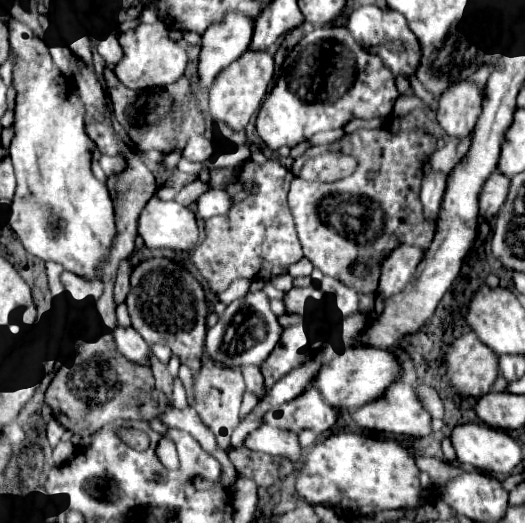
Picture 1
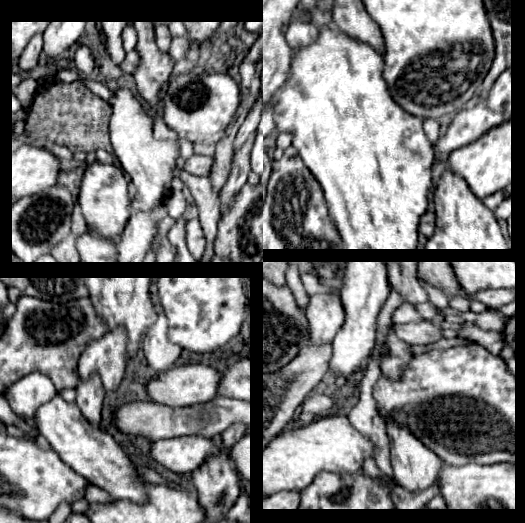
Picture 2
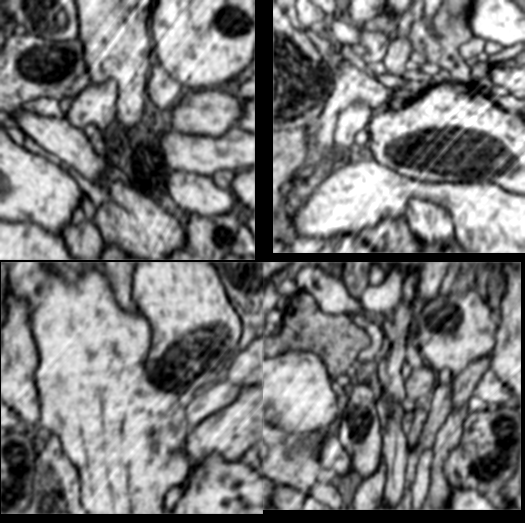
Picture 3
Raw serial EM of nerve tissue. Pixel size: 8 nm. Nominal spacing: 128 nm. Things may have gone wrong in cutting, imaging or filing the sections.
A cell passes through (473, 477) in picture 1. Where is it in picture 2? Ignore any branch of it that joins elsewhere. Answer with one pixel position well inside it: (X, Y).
(87, 451)

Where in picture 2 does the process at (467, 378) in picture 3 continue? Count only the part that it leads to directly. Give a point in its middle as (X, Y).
(253, 122)

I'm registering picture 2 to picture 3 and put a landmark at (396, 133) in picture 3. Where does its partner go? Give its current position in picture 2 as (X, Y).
(388, 390)

